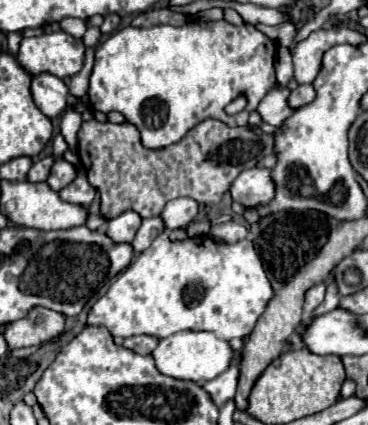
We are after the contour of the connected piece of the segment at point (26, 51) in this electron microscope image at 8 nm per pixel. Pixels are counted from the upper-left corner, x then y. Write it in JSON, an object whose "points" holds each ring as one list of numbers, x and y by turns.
{"points":[[64,30,22,38,16,60,30,76,50,72,58,78,68,78,82,68,84,42]]}

